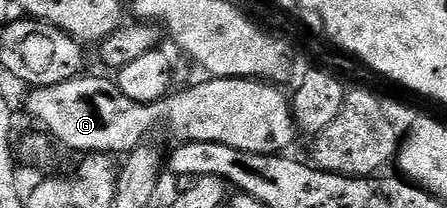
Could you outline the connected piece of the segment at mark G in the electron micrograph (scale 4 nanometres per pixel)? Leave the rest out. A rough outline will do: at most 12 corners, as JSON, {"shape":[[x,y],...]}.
{"shape":[[210,78],[158,103],[114,80],[34,88],[25,109],[60,146],[128,155],[164,121],[184,143],[286,152],[274,84]]}

